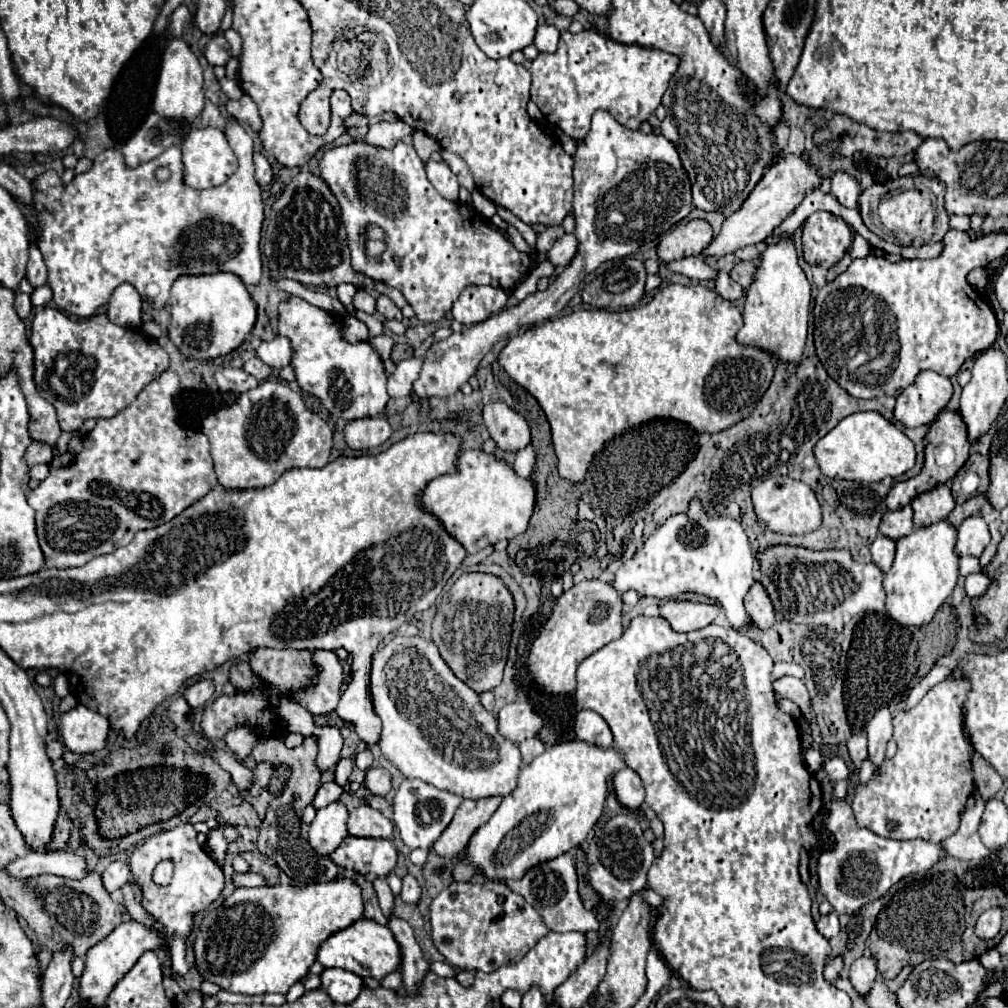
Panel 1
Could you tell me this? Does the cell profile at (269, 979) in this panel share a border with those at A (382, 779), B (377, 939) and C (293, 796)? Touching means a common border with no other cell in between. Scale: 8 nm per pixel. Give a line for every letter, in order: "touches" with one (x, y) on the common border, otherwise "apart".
A: apart
B: touches (333, 933)
C: touches (319, 882)

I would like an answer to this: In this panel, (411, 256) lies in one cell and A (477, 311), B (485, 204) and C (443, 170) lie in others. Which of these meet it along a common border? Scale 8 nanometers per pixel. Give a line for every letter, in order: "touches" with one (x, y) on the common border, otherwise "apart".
A: touches (478, 285)
B: touches (479, 213)
C: touches (435, 187)

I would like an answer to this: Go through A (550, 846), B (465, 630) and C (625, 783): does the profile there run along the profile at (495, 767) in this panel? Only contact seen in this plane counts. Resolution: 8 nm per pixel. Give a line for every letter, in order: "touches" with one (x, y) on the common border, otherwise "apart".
A: touches (517, 783)
B: touches (451, 669)
C: apart

